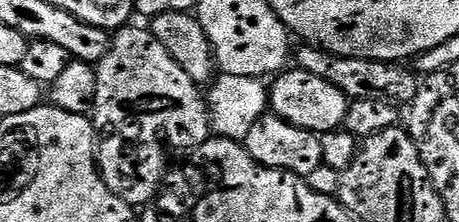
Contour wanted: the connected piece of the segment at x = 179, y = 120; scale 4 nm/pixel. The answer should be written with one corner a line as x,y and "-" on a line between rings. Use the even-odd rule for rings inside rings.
128,26
118,29
111,48
97,65
97,94
93,105
93,119
102,139
97,144
97,159
102,183
111,187
122,200
132,206
150,205
155,199
156,176
169,164
163,161
167,147
194,150
213,136
212,117
204,93
199,93
188,69
182,68
165,47
146,27

